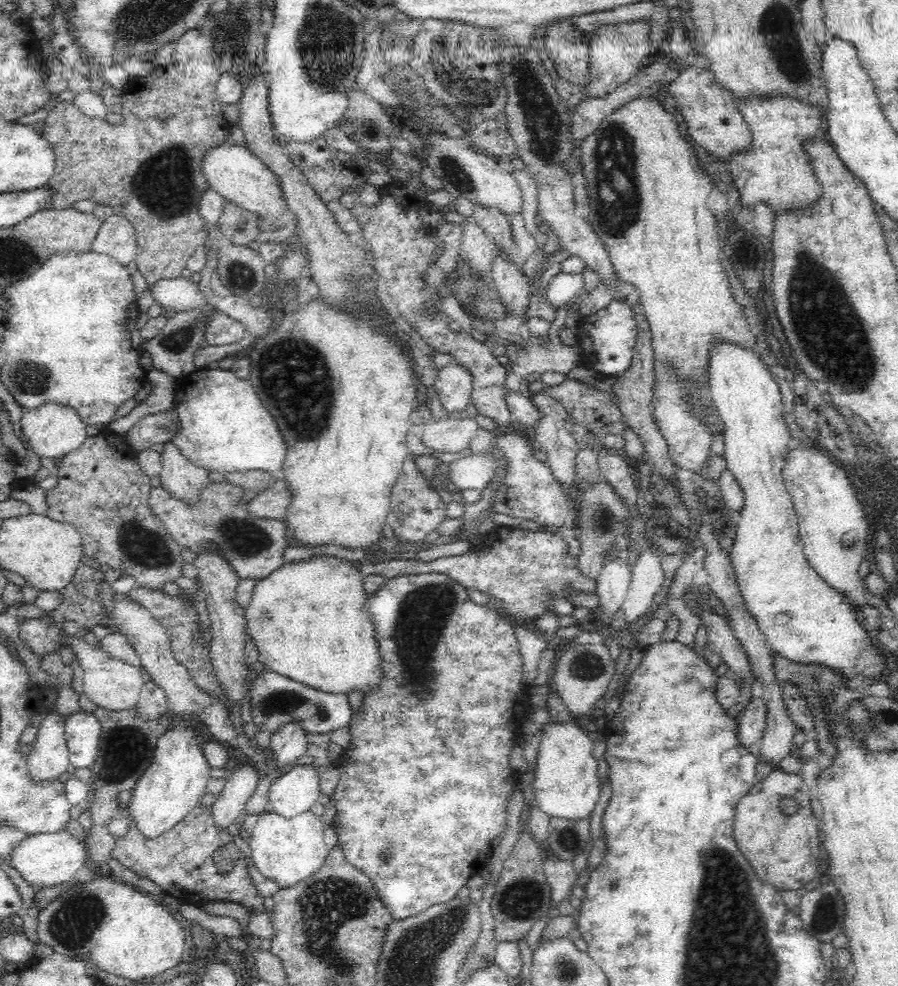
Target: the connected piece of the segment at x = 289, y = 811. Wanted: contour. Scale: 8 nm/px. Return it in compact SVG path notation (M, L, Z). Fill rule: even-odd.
M311 760L292 766L269 786L269 803L272 810L286 818L306 812L321 794L318 770Z

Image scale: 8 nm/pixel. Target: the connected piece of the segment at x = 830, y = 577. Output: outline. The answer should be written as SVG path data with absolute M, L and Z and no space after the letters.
M812 441L789 447L781 461L781 475L797 514L797 525L806 559L831 587L840 591L845 598L850 597L853 606L862 606L866 601L864 585L860 581L858 571L864 558L864 551L867 549L865 538L868 525L864 516L864 507L858 499L854 484L850 482L848 474L838 467L836 460L830 458L824 450L814 446Z

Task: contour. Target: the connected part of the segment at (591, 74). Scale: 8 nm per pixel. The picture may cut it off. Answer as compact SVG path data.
M645 22L622 24L616 28L598 28L591 39L587 39L590 50L587 83L582 86L583 94L590 98L602 98L618 90L623 82L638 72L648 41Z

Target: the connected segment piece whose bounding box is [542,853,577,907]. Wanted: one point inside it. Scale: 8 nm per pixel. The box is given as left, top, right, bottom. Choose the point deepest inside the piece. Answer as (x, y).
(561, 875)

